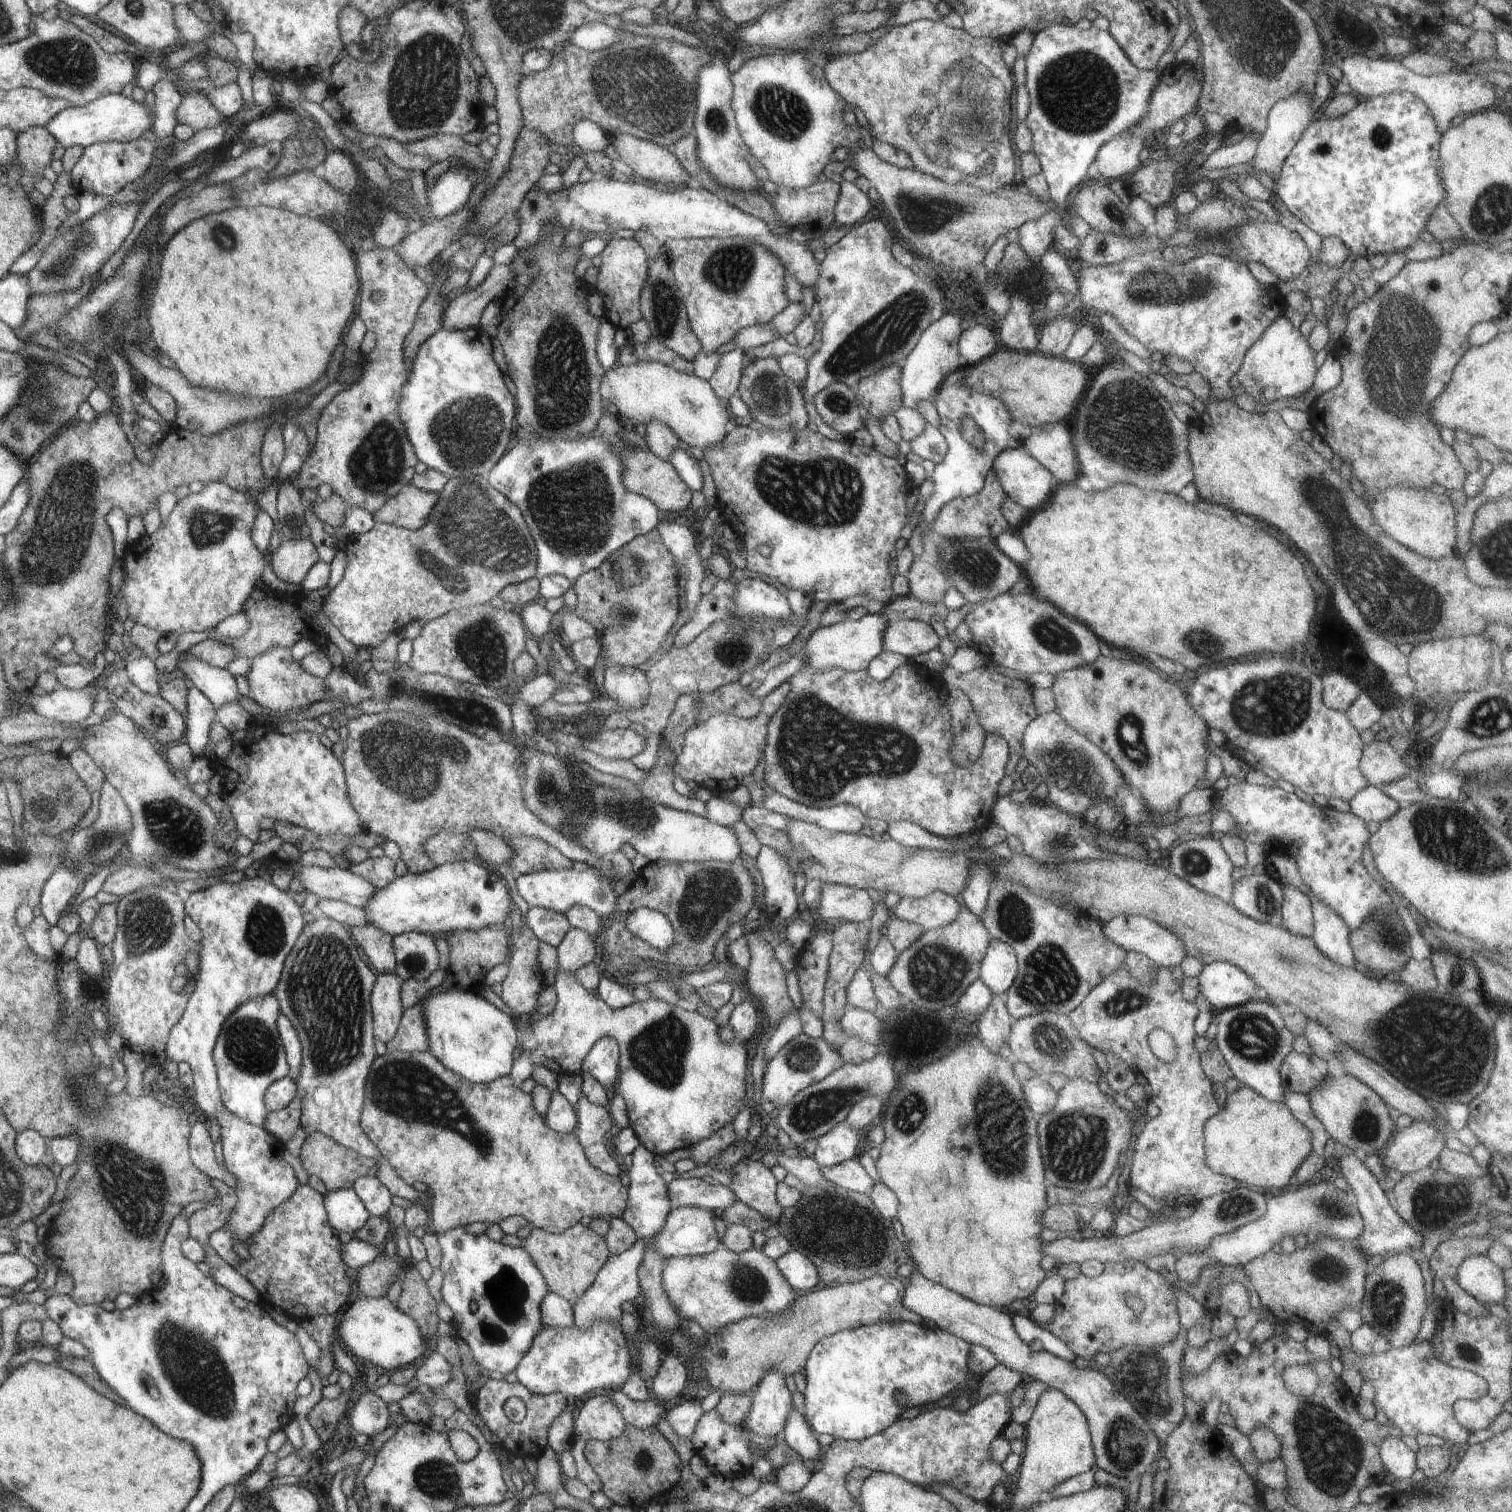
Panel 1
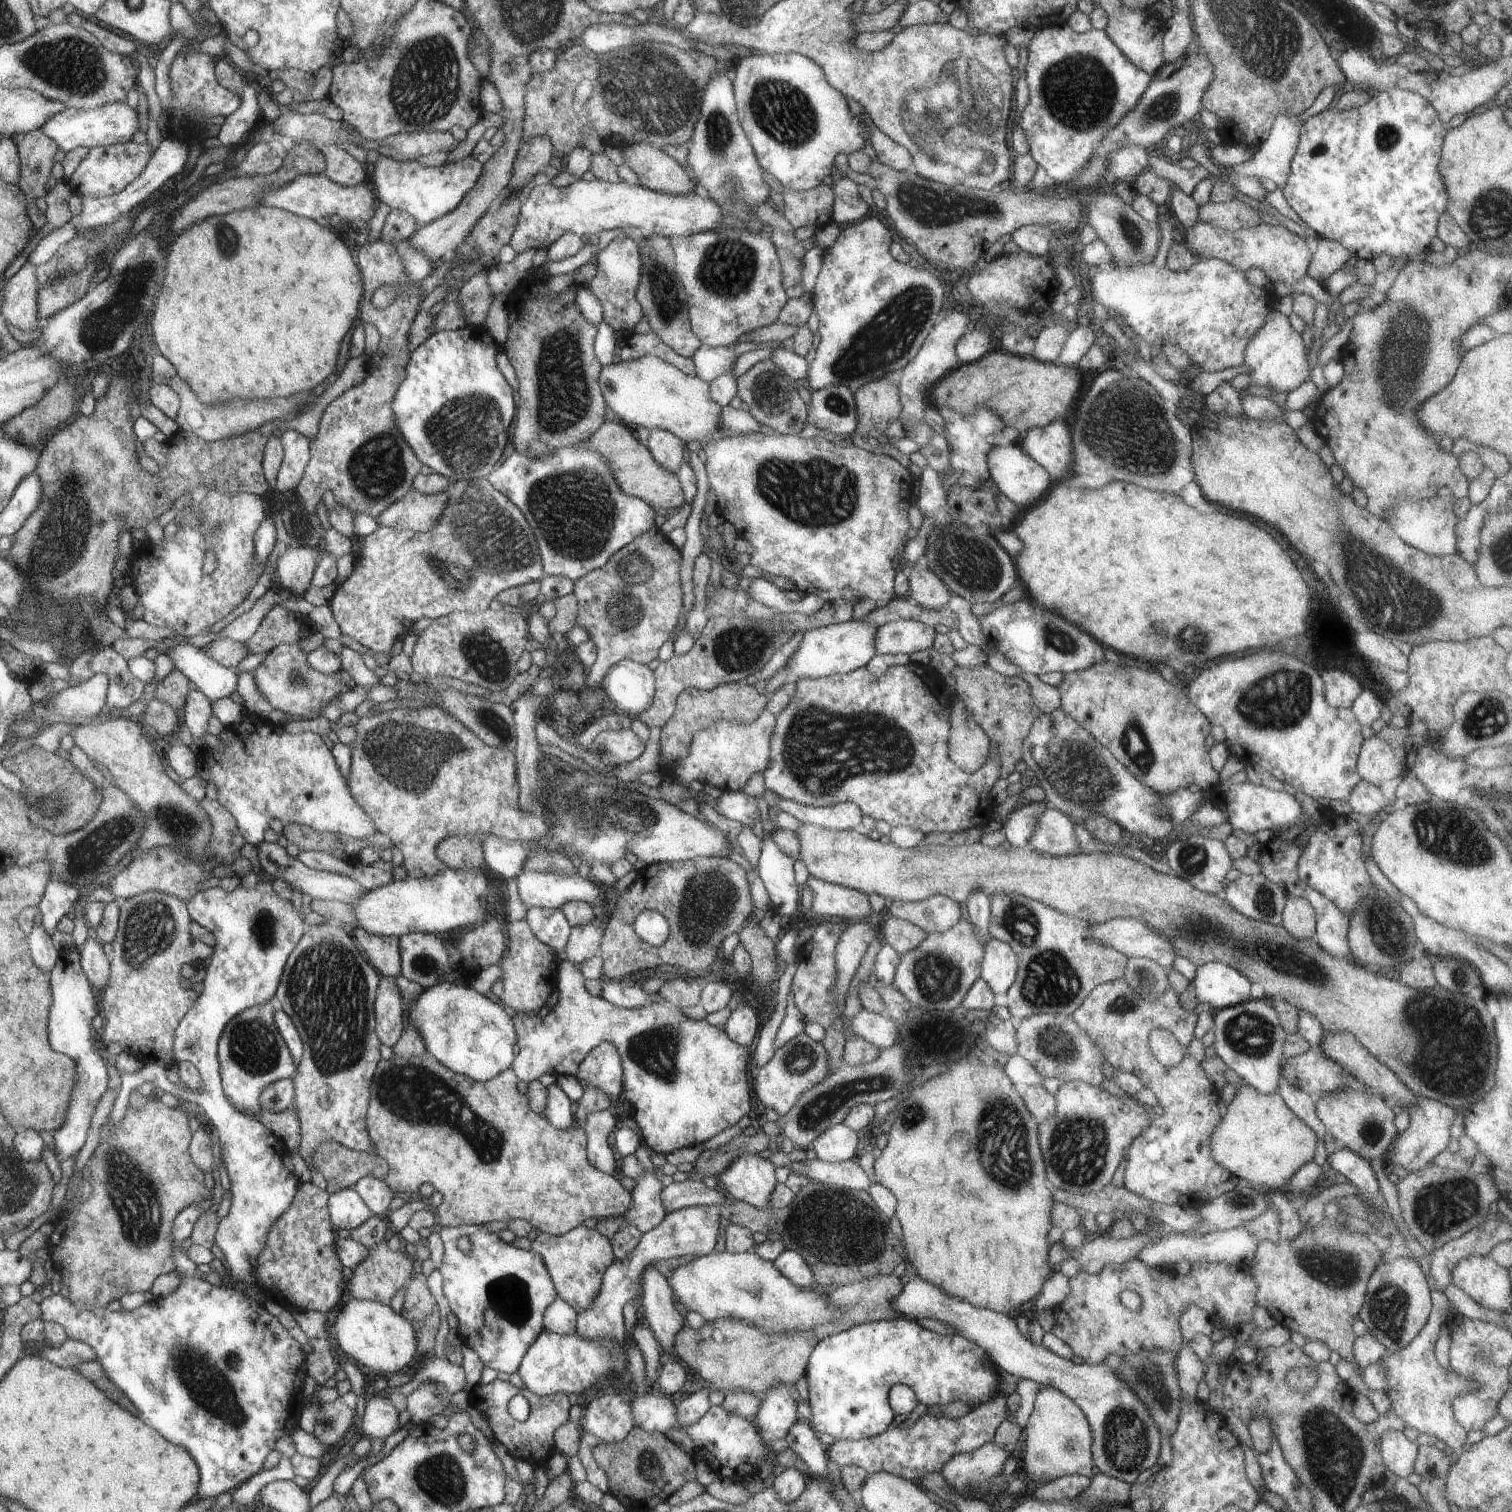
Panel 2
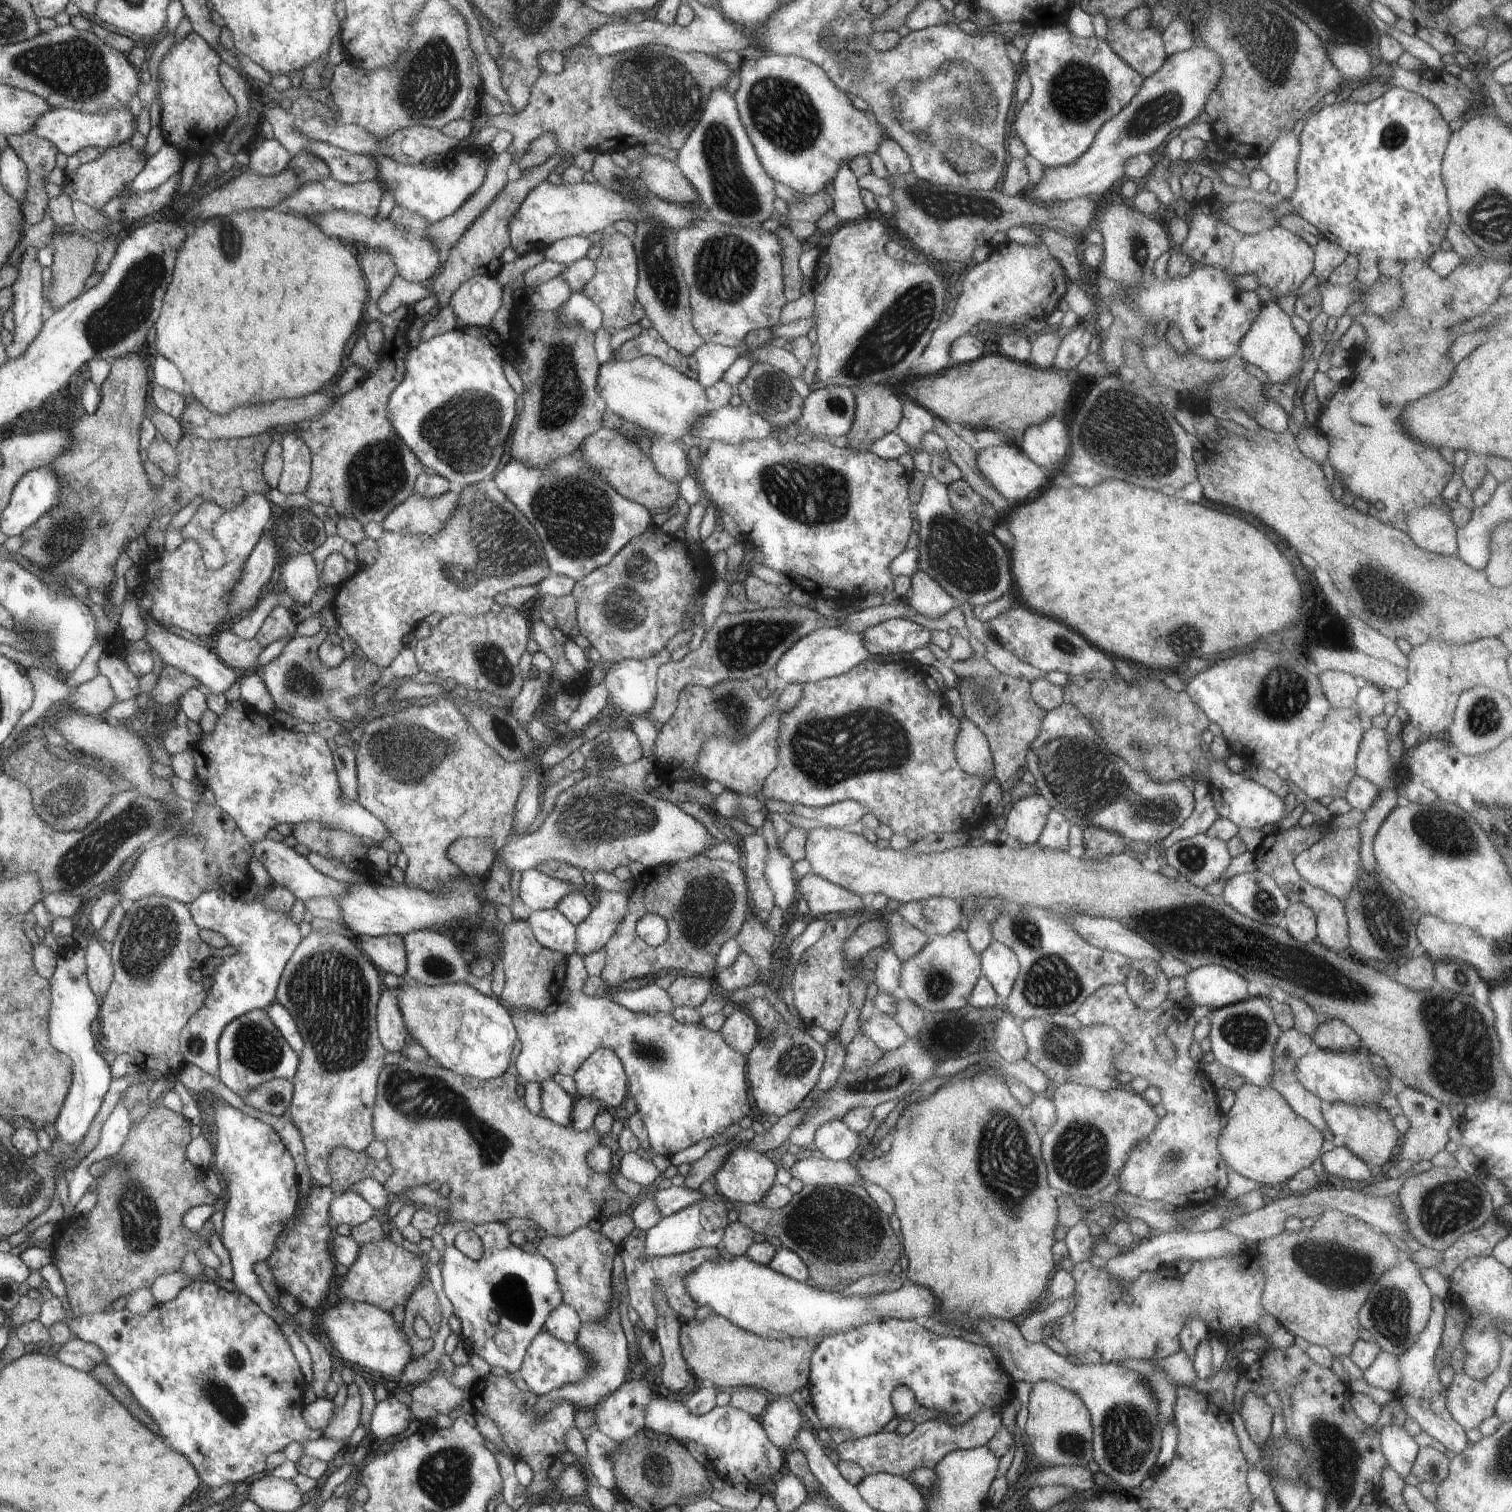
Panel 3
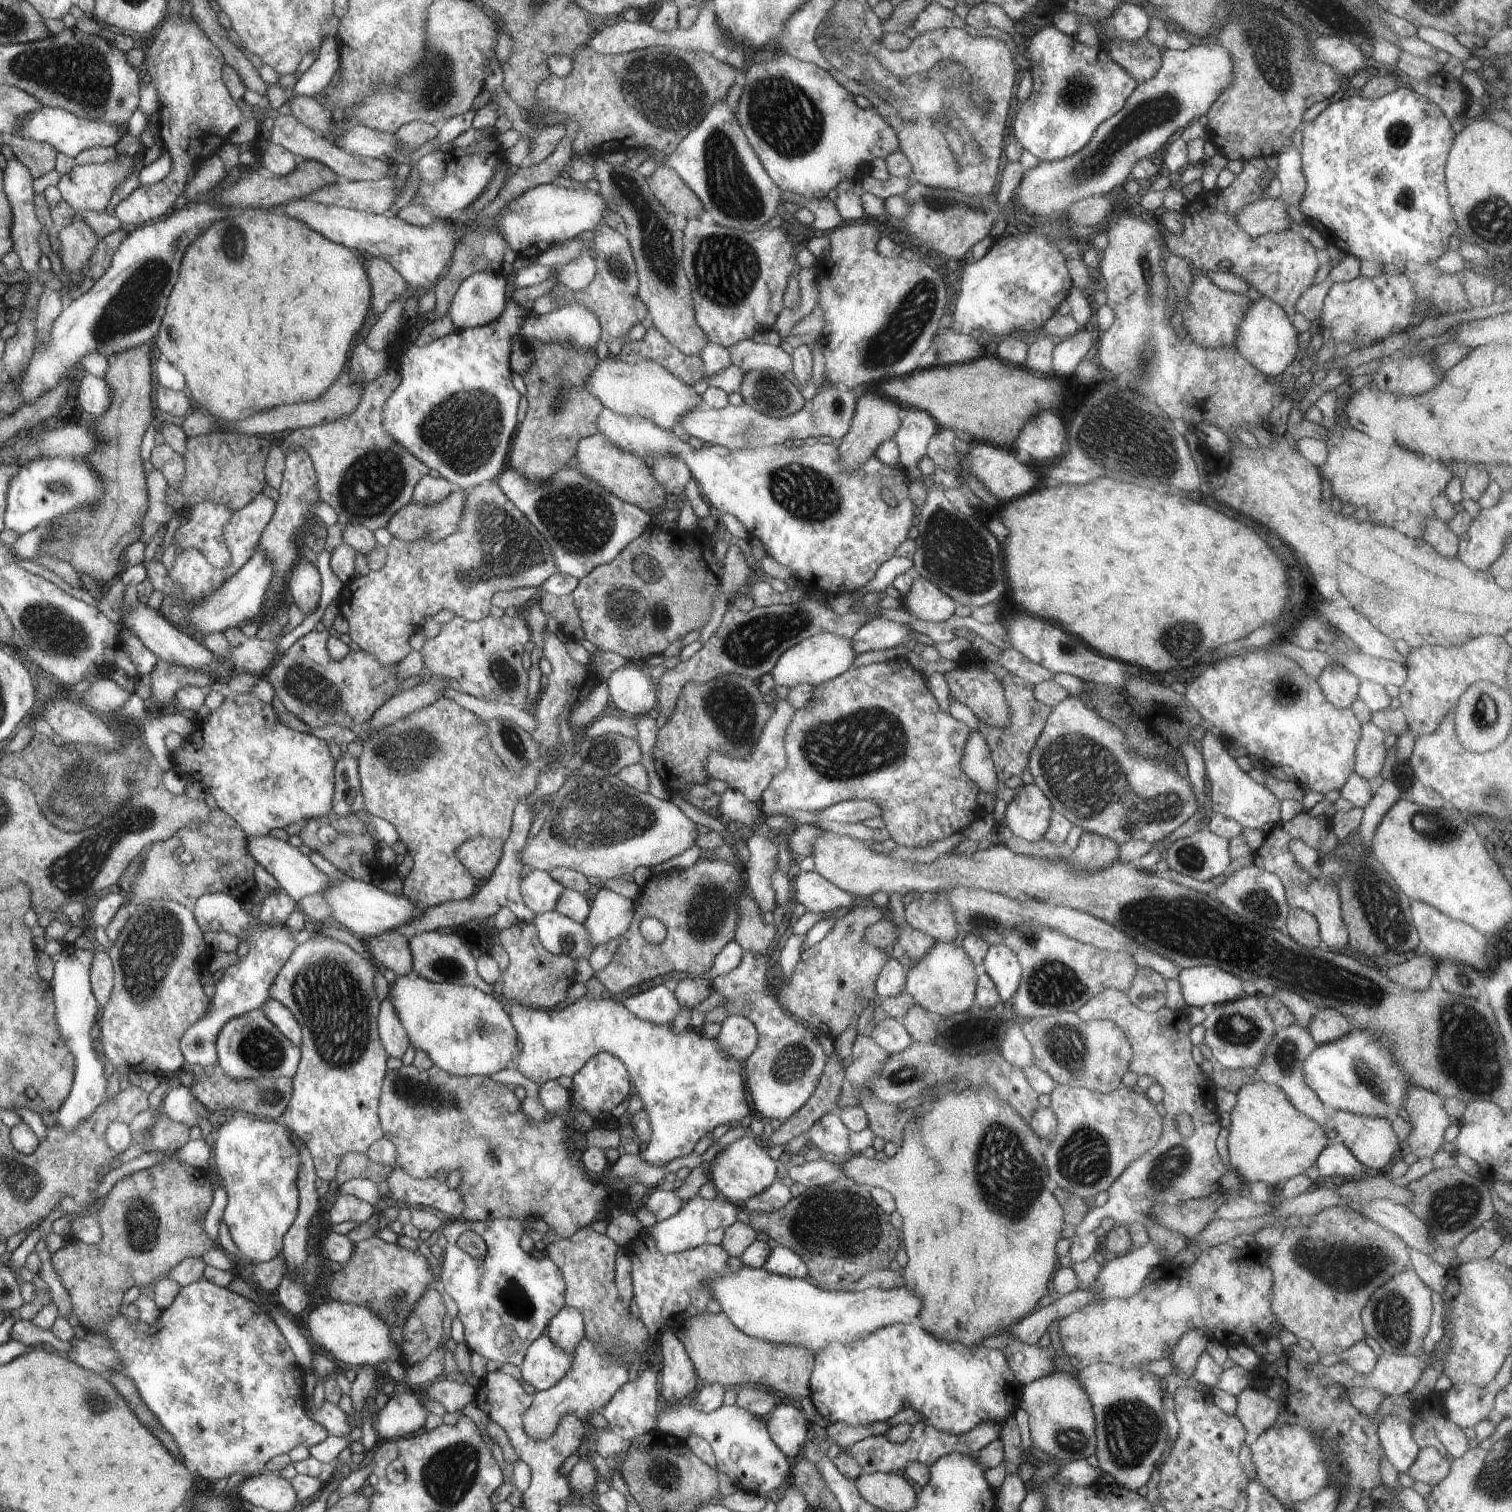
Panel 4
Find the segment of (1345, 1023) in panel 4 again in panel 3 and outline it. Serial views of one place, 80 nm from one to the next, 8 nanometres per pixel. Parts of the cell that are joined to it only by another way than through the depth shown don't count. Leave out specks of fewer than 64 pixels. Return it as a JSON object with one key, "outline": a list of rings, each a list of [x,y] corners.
{"outline":[[[1326,1019],[1316,1027],[1311,1034],[1315,1047],[1326,1050],[1341,1051],[1354,1049],[1357,1051],[1363,1046],[1356,1031],[1338,1019]]]}

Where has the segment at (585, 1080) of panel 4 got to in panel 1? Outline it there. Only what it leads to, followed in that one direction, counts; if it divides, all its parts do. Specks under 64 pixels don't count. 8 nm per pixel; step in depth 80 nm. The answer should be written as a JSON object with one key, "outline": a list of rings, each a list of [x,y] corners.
{"outline":[[[602,1037],[582,1064],[582,1074],[592,1075],[611,1094],[619,1080],[619,1058],[622,1051],[616,1039]]]}

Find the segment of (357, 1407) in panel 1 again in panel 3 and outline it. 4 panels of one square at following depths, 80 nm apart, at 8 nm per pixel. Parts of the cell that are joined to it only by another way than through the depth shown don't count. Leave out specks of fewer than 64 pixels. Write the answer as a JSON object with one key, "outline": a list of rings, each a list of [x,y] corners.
{"outline":[[[390,1393],[385,1400],[377,1402],[369,1429],[377,1443],[388,1442],[402,1434],[414,1419],[410,1407]]]}

